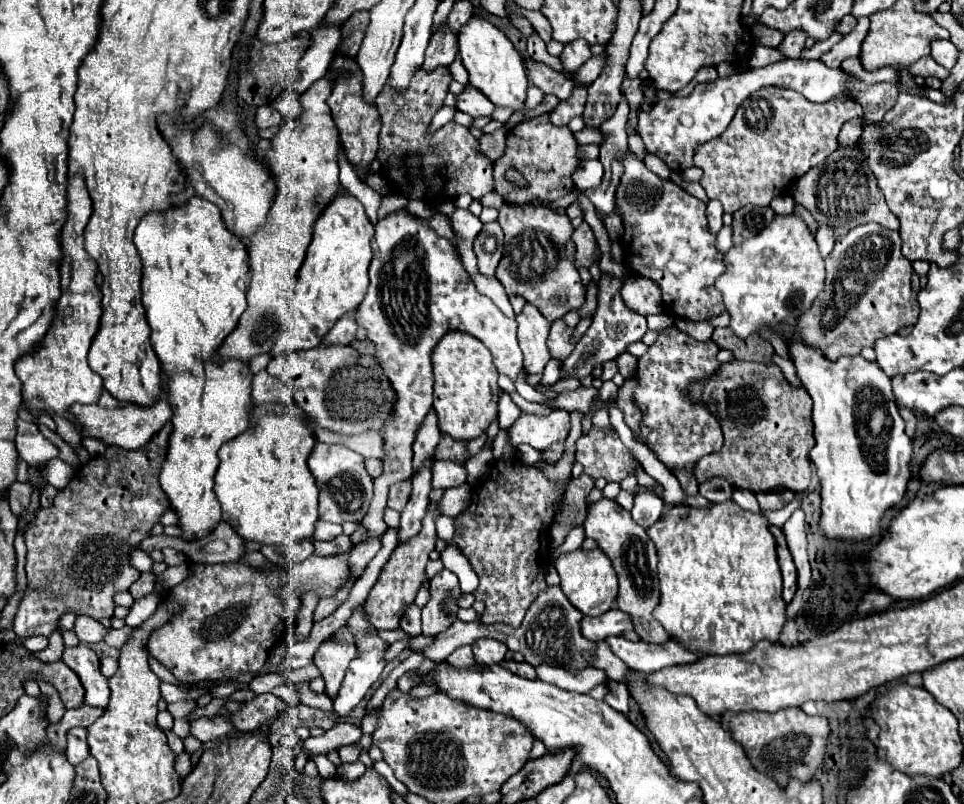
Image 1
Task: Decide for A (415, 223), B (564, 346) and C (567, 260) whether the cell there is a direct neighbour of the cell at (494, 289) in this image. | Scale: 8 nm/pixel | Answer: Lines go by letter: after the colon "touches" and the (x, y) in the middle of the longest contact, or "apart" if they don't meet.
A: touches (491, 300)
B: apart
C: touches (502, 285)

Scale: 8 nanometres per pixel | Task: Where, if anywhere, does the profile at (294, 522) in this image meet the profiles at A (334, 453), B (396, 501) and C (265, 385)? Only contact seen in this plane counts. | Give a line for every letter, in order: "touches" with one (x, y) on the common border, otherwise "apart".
A: touches (314, 480)
B: apart
C: touches (273, 402)

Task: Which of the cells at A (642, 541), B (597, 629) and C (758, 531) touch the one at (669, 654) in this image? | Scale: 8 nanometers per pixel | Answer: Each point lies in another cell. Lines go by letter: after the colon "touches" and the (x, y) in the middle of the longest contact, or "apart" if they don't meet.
A: touches (654, 643)
B: touches (612, 636)
C: touches (687, 647)

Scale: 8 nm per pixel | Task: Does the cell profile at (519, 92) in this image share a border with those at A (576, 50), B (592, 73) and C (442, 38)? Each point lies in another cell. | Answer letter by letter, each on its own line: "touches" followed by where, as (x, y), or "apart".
A: apart
B: apart
C: touches (457, 45)

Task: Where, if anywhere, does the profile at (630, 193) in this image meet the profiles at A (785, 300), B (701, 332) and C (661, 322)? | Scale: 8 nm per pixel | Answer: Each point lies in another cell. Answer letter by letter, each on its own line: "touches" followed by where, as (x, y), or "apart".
A: touches (716, 281)
B: touches (691, 320)
C: touches (669, 315)

